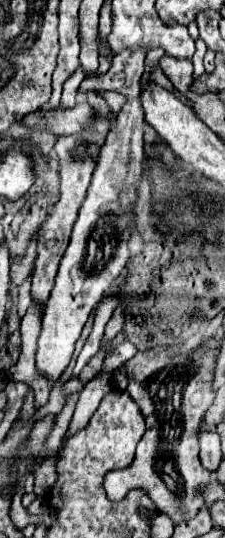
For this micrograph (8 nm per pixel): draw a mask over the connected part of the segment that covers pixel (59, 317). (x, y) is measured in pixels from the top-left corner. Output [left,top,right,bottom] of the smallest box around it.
[24,51,146,379]

